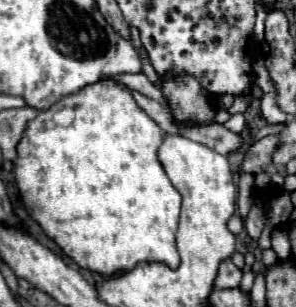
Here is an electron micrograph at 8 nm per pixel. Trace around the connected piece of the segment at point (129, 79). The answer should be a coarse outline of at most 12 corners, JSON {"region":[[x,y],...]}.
{"region":[[144,73],[111,77],[162,105],[166,99]]}

